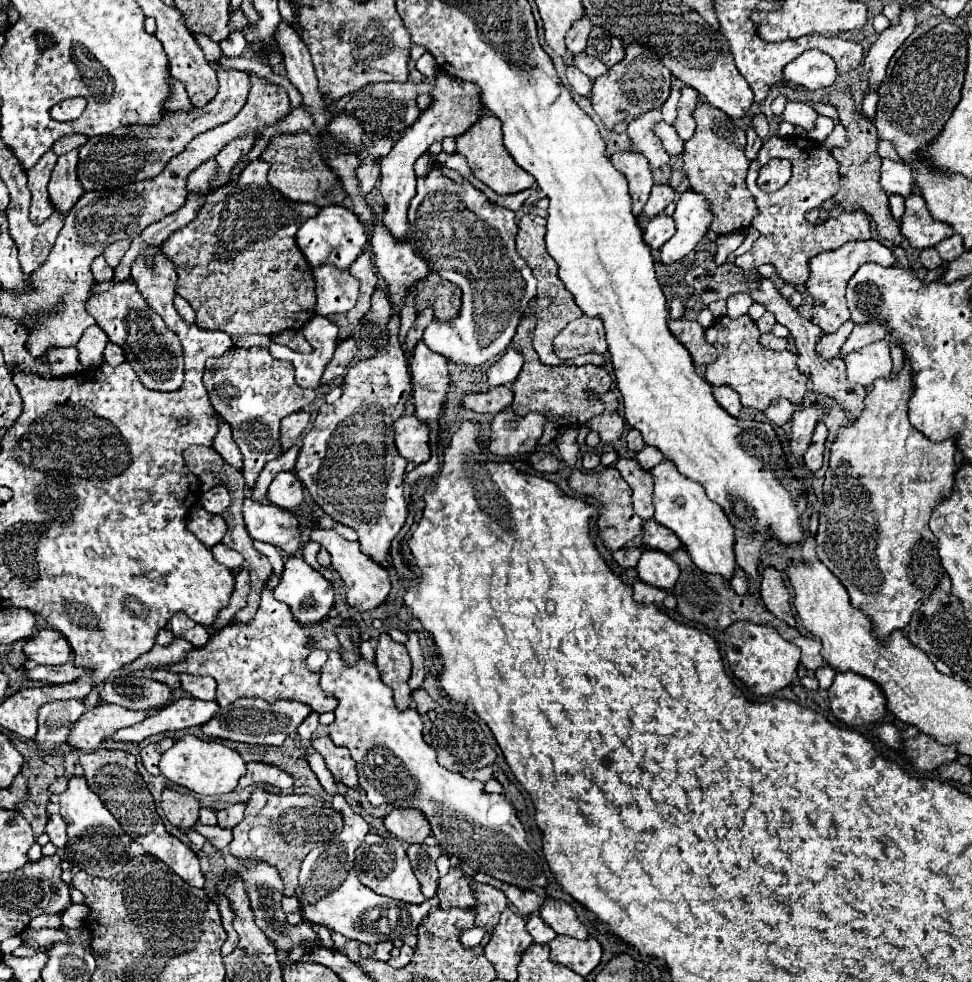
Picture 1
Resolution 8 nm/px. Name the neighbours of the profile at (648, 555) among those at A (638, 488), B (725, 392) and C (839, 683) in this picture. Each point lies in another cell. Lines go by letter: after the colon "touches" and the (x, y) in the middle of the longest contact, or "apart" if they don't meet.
A: apart
B: apart
C: apart

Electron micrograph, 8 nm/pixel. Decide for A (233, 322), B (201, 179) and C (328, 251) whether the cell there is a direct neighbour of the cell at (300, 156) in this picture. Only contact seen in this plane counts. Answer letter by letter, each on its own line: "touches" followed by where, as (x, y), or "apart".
A: touches (281, 192)
B: apart
C: touches (330, 204)

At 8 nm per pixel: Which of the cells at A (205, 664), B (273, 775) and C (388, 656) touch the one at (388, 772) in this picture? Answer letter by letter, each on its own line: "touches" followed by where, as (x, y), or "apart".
A: touches (327, 693)
B: apart
C: touches (390, 688)

